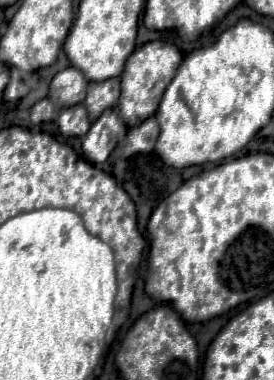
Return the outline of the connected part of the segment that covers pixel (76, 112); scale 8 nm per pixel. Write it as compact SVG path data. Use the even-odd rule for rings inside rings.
M80 103L80 105L74 105L74 107L68 107L60 113L58 117L58 129L64 137L78 137L78 135L86 135L88 129L90 129L90 121L88 121L88 115L86 115L86 107Z

